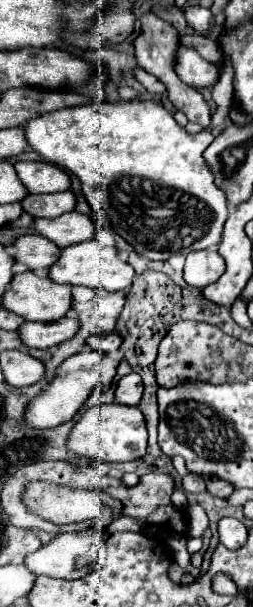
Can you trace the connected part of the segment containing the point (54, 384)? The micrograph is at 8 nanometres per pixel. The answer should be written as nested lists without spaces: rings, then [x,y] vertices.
[[[85,351],[85,353],[71,355],[69,359],[65,359],[57,367],[53,381],[27,405],[25,415],[23,415],[25,427],[51,429],[65,421],[71,421],[73,415],[79,411],[79,407],[87,401],[87,397],[95,389],[95,385],[99,385],[99,383],[109,385],[113,381],[117,365],[119,365],[117,359],[113,359],[111,355],[105,355],[105,353],[97,353],[97,351]]]

